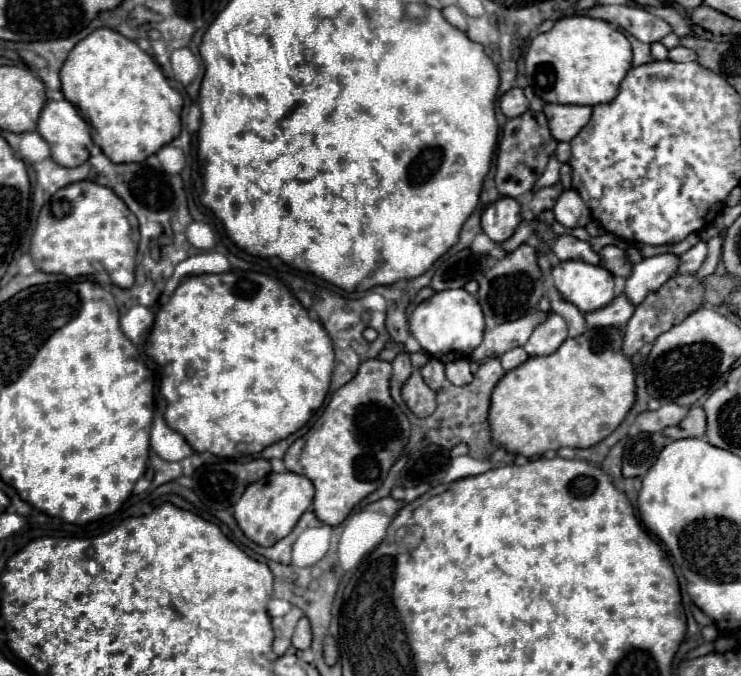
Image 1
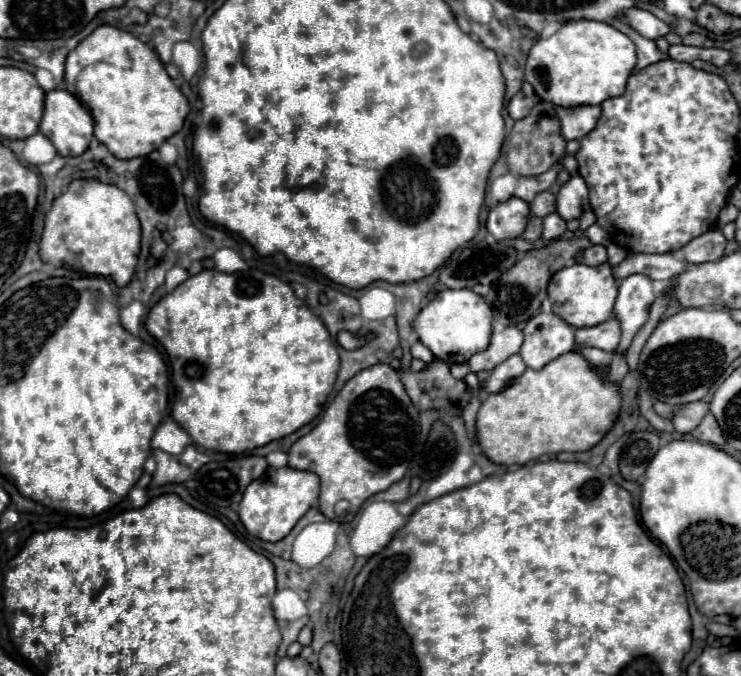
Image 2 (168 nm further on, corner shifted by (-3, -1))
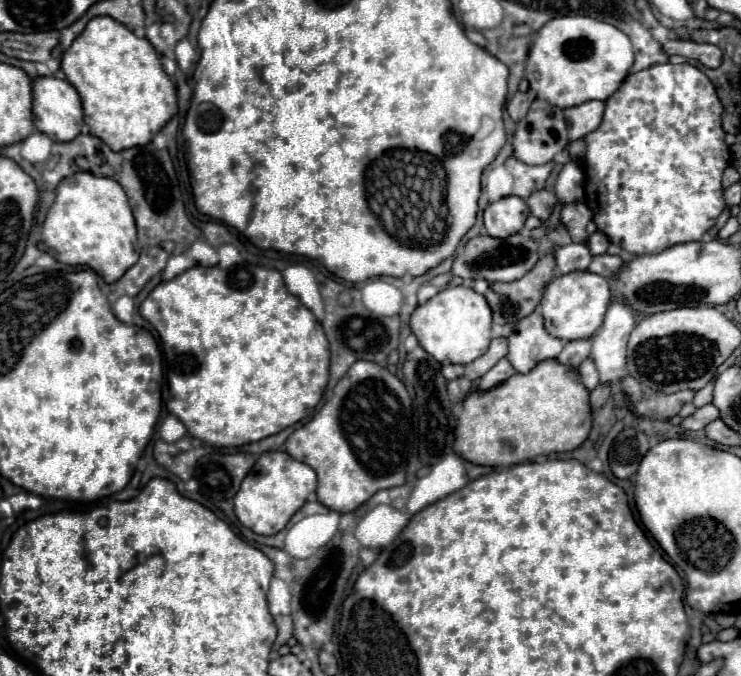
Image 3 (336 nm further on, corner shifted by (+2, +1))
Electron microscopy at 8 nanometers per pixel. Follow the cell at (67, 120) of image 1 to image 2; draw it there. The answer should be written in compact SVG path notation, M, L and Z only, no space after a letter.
M67 90L45 94L45 112L39 124L61 156L81 156L93 138L93 118Z

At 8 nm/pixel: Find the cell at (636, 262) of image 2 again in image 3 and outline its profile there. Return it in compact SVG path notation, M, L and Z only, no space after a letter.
M600 254L600 256L592 256L592 262L588 266L588 272L600 274L604 278L612 278L620 266L622 266L622 258L620 256L610 256L610 254Z

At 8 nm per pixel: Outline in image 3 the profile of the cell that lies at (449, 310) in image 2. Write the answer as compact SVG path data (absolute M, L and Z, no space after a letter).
M448 286L430 298L426 304L420 304L410 318L410 328L418 338L420 346L434 356L440 364L468 364L474 362L488 350L492 340L492 310L486 298L466 286Z

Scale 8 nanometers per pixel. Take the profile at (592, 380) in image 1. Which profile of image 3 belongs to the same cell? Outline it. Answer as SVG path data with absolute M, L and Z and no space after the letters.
M544 360L528 374L514 374L500 386L476 390L464 400L454 452L480 466L512 466L540 454L574 450L592 428L588 396L576 370L556 360Z

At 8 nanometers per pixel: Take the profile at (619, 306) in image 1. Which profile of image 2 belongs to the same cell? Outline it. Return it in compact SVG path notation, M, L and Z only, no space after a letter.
M615 316L597 326L575 330L575 344L595 346L595 348L601 348L611 354L617 350L619 342L621 342L621 326L617 324Z

